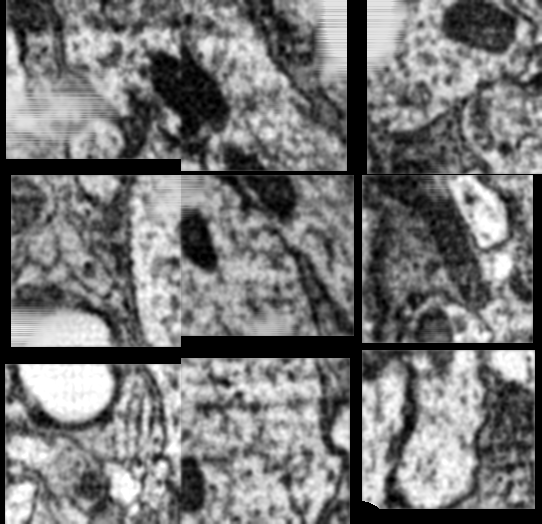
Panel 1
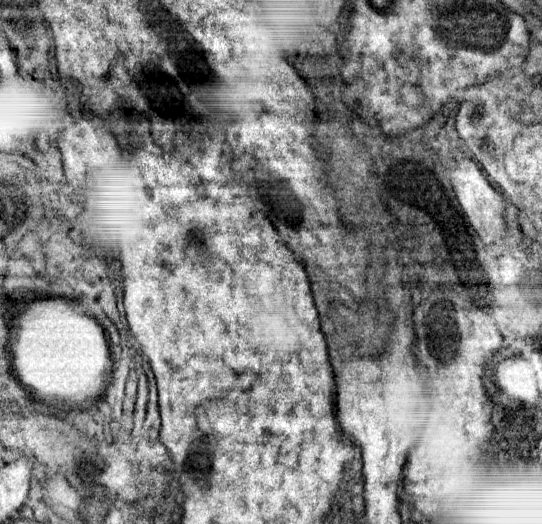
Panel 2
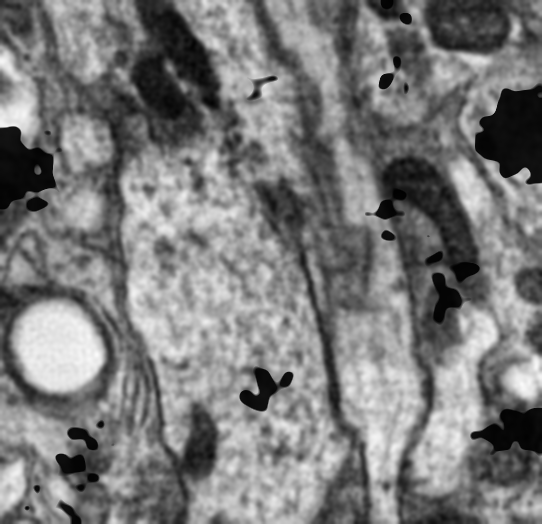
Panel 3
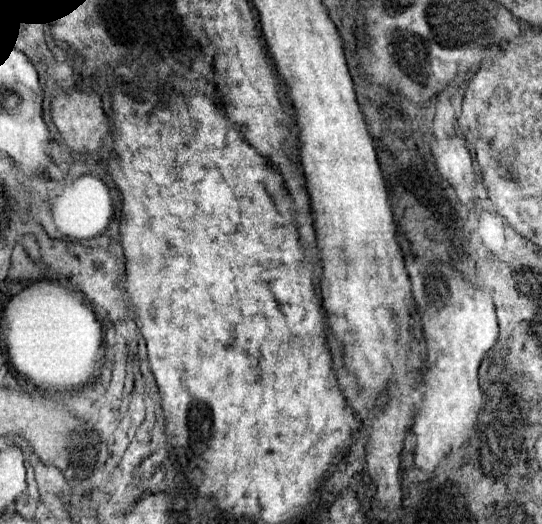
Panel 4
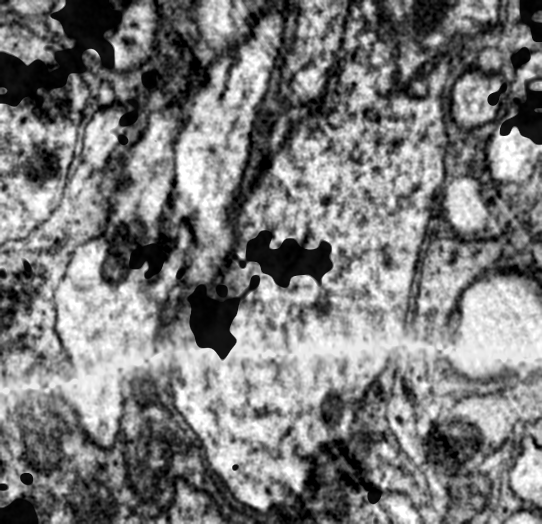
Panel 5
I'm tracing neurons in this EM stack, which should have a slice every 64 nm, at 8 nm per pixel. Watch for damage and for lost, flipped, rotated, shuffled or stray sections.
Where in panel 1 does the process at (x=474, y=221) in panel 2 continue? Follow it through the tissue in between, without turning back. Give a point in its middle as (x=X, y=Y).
(x=488, y=217)

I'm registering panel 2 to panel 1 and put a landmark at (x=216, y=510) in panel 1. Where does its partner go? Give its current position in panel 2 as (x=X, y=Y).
(x=227, y=502)

